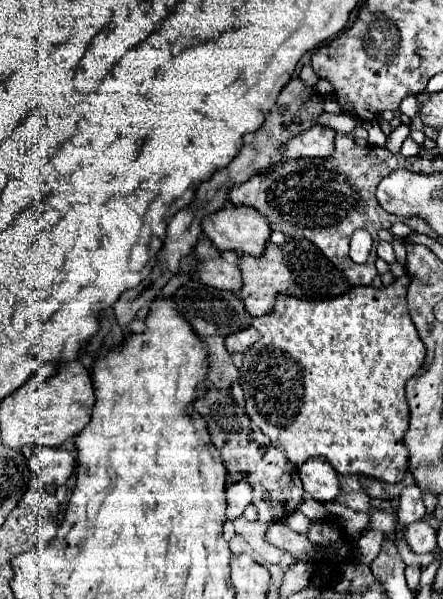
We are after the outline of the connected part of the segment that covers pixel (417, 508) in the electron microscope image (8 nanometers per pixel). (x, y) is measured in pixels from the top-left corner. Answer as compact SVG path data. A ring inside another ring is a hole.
M410 485L400 493L396 517L398 517L400 527L426 517L426 509L424 509L424 503L422 503L422 491L416 485Z

